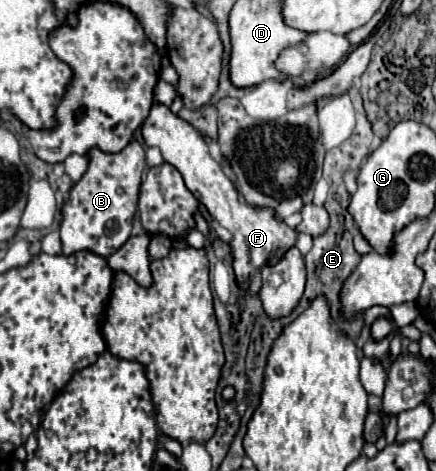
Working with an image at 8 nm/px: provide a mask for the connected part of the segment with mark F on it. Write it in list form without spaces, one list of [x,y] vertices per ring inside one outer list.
[[[154,102],[146,122],[142,122],[142,138],[148,146],[160,148],[164,160],[178,168],[178,172],[182,174],[182,178],[186,182],[186,188],[208,208],[210,216],[220,226],[224,226],[232,232],[230,246],[232,246],[232,254],[234,254],[234,272],[236,272],[236,278],[242,288],[248,288],[254,268],[262,268],[266,264],[266,260],[268,260],[268,264],[276,264],[282,258],[282,254],[290,246],[296,244],[296,230],[292,230],[284,222],[276,220],[274,210],[270,210],[270,208],[256,210],[254,206],[242,202],[234,184],[226,178],[220,164],[210,156],[208,146],[202,140],[200,132],[194,126],[190,126],[186,120],[182,120],[180,116],[172,114],[168,106]]]

